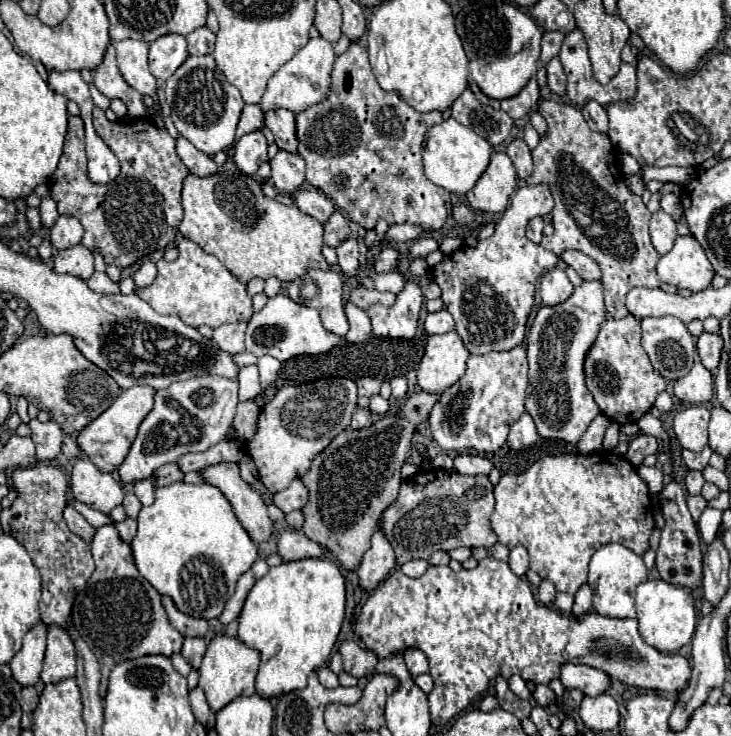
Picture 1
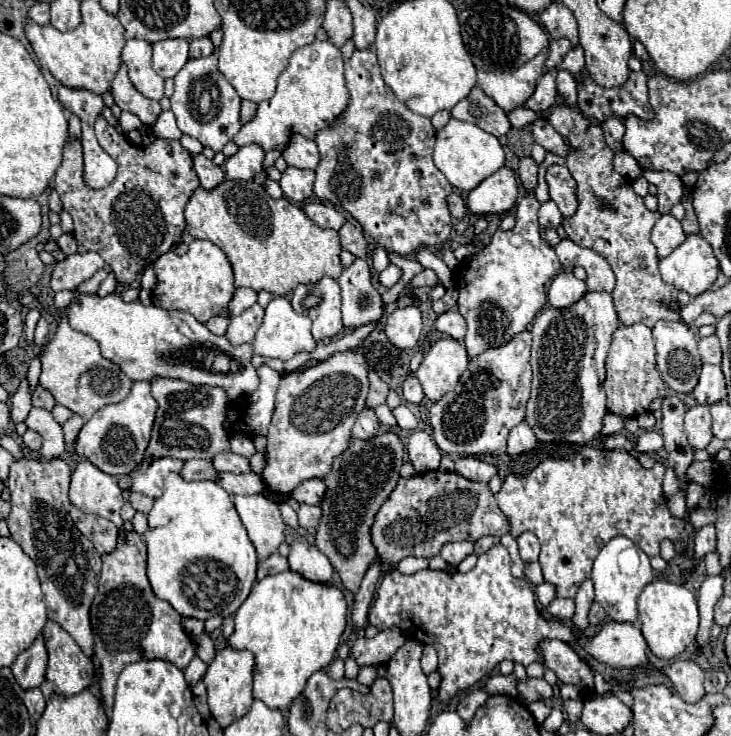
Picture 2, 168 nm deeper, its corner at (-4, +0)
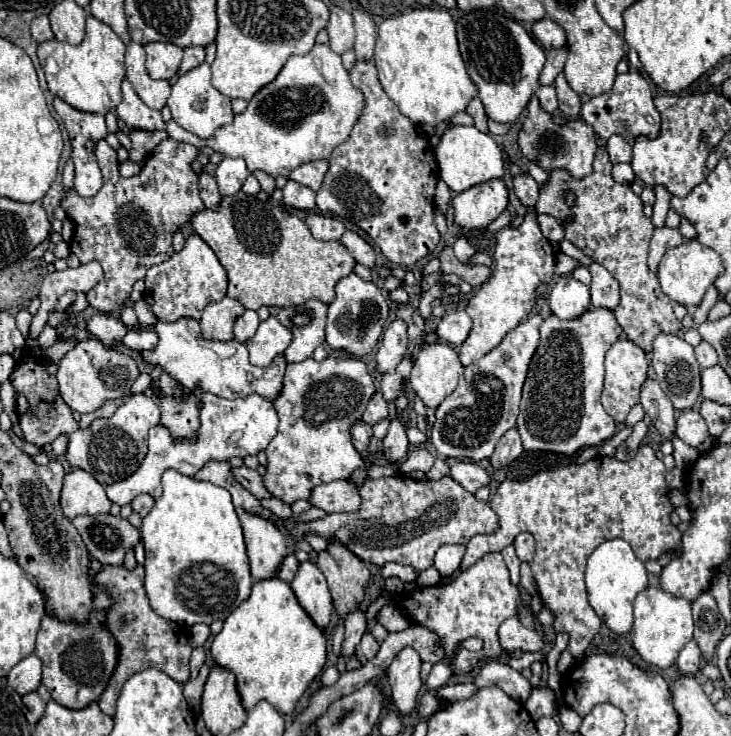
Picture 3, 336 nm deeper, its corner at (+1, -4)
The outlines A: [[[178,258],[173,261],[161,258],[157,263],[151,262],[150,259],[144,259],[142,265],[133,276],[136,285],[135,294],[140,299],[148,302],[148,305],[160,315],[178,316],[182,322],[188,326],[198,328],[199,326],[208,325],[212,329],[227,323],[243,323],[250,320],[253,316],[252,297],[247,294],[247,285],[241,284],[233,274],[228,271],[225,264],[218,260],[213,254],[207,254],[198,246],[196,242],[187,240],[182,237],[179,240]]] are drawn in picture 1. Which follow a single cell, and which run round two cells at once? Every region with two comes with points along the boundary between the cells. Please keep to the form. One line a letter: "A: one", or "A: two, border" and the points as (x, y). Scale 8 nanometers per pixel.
A: two, border (157, 263), (153, 281), (145, 287), (137, 289)

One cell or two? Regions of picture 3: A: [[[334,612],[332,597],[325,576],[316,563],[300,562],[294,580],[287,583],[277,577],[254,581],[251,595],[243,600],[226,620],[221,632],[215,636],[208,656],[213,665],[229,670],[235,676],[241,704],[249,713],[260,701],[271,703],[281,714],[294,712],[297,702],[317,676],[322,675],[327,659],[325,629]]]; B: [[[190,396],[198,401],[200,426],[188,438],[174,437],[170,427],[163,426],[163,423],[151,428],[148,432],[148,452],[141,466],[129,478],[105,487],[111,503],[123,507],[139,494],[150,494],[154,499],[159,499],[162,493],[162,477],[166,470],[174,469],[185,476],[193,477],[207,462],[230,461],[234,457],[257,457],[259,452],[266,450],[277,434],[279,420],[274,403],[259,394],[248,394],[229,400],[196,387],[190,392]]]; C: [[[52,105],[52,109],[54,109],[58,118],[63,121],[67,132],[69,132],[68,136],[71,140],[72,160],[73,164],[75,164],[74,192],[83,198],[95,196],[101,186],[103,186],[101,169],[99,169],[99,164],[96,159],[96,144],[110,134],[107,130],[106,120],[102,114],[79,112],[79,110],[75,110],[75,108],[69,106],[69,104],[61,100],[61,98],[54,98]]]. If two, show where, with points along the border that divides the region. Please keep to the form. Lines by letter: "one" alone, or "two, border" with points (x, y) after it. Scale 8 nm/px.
A: two, border (290, 583), (290, 588), (299, 605), (308, 617), (324, 631)
B: one
C: one

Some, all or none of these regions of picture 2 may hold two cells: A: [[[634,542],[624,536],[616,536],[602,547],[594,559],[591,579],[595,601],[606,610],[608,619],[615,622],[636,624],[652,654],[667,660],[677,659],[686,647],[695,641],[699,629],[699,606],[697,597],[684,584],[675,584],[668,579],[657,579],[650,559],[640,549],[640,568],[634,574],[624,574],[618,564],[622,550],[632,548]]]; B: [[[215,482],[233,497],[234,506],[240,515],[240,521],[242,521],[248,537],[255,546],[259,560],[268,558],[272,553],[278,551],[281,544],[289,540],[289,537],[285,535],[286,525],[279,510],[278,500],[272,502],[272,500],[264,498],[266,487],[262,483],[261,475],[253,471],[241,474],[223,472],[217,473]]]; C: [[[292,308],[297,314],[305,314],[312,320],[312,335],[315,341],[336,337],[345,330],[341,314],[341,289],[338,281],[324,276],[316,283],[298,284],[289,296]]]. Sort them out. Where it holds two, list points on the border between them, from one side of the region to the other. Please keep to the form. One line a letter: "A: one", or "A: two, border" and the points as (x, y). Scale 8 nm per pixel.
A: two, border (656, 578), (650, 581), (637, 595), (638, 619), (636, 624)
B: two, border (263, 493), (236, 494), (233, 497)
C: one

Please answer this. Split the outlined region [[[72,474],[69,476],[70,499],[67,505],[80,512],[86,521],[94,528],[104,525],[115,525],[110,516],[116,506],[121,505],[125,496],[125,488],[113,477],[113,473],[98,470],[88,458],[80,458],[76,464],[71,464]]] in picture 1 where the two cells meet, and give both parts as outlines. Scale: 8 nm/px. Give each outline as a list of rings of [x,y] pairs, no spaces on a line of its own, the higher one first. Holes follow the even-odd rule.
[[[80,458],[76,464],[71,464],[70,470],[70,498],[107,515],[122,504],[125,488],[116,481],[113,473],[98,470],[88,458]]]
[[[70,498],[67,501],[67,505],[74,507],[77,512],[80,512],[80,514],[86,518],[86,521],[88,521],[90,525],[94,526],[94,528],[100,528],[104,525],[115,525],[110,515],[103,514],[98,510],[93,510],[90,506],[86,506],[86,504],[78,502],[73,498]]]

